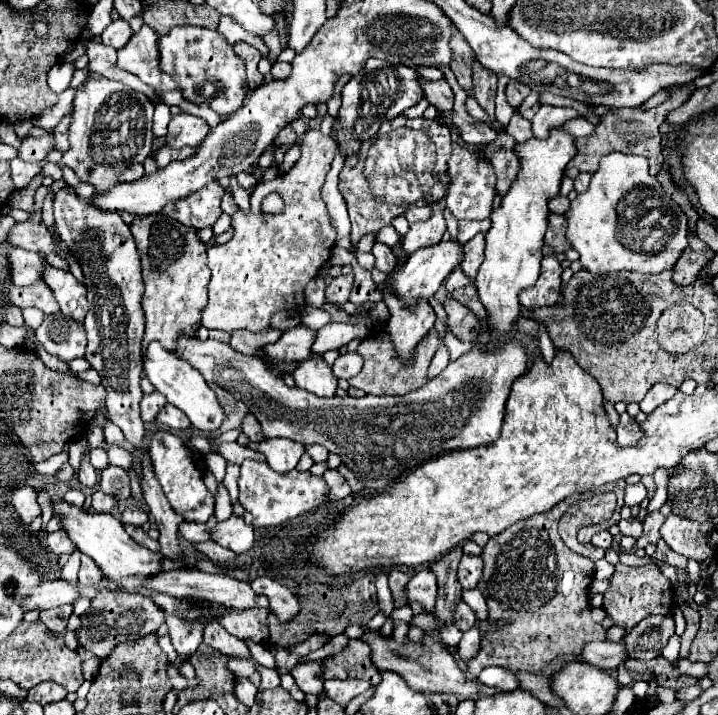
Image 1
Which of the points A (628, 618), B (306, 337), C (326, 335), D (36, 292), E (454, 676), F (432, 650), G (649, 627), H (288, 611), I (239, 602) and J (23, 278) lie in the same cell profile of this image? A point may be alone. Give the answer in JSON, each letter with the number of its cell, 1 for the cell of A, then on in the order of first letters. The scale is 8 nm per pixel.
{"A":1,"B":2,"C":3,"D":4,"E":5,"F":5,"G":6,"H":7,"I":8,"J":9}

